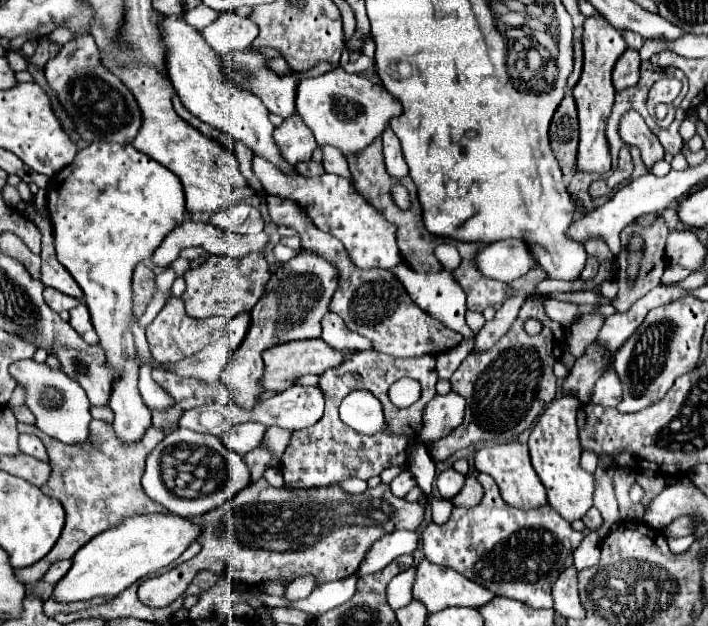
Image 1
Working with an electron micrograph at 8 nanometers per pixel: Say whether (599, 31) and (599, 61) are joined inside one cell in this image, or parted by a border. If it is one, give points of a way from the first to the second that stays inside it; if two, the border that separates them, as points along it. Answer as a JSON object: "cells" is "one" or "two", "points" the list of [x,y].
{"cells":"one","points":[[601,53]]}

